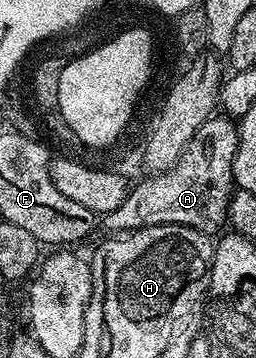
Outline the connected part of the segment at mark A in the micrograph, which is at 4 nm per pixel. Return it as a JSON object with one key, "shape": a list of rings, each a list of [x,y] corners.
{"shape":[[[213,115],[206,123],[202,123],[202,127],[198,127],[194,139],[190,139],[186,151],[174,168],[149,176],[149,181],[142,182],[137,189],[136,186],[129,188],[126,199],[122,199],[114,211],[103,214],[102,221],[116,229],[112,231],[185,225],[200,233],[219,234],[228,219],[228,204],[234,189],[232,168],[240,138],[237,122],[220,116]]]}

